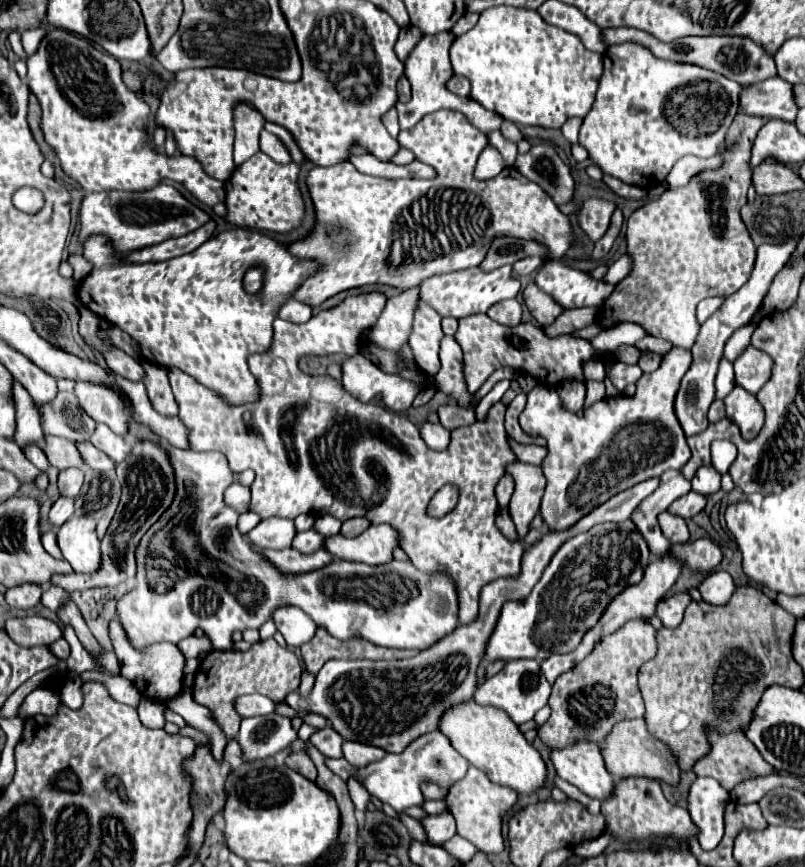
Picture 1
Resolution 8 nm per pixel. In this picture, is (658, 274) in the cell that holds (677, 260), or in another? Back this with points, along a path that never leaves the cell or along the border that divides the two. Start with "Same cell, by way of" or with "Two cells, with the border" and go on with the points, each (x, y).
Same cell, by way of (667, 271)

